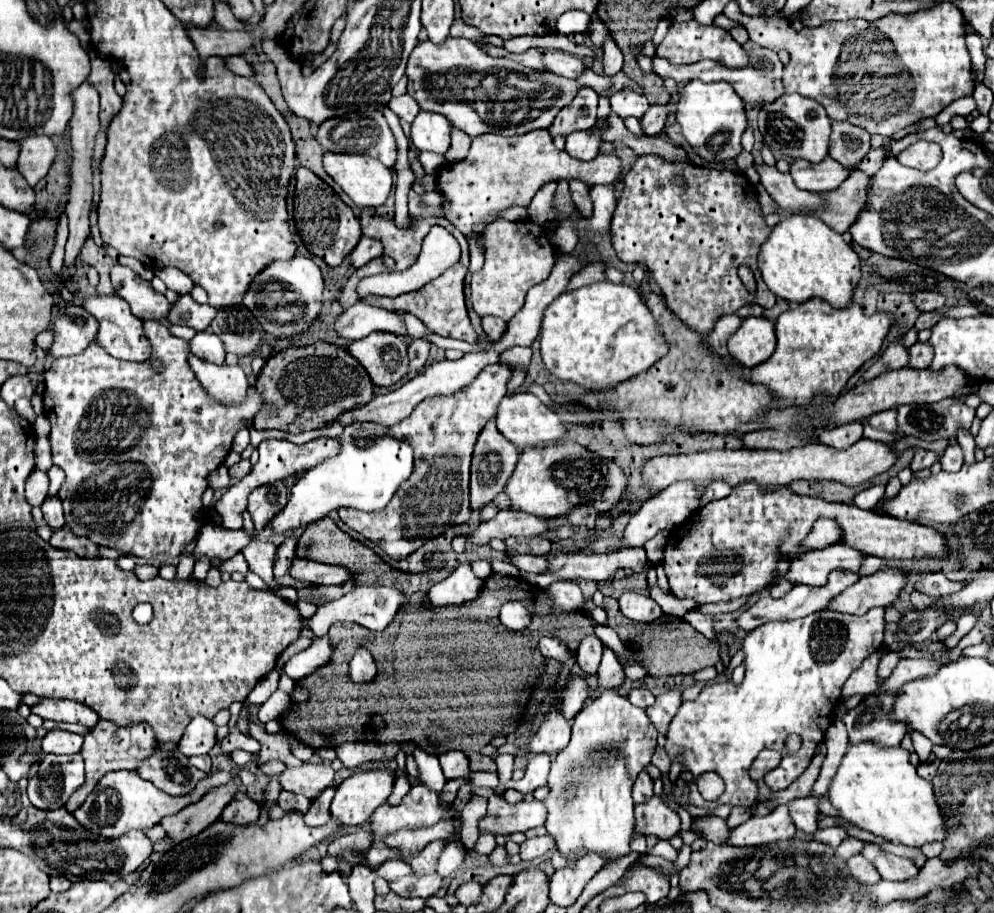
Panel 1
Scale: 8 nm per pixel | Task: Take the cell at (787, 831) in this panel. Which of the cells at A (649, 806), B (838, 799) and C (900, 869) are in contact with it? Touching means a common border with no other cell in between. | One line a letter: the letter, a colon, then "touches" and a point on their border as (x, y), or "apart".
A: apart
B: apart
C: apart

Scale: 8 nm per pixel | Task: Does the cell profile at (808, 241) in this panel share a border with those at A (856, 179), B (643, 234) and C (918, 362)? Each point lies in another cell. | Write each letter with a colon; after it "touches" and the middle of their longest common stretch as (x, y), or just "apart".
A: touches (827, 224)
B: touches (759, 268)
C: apart

